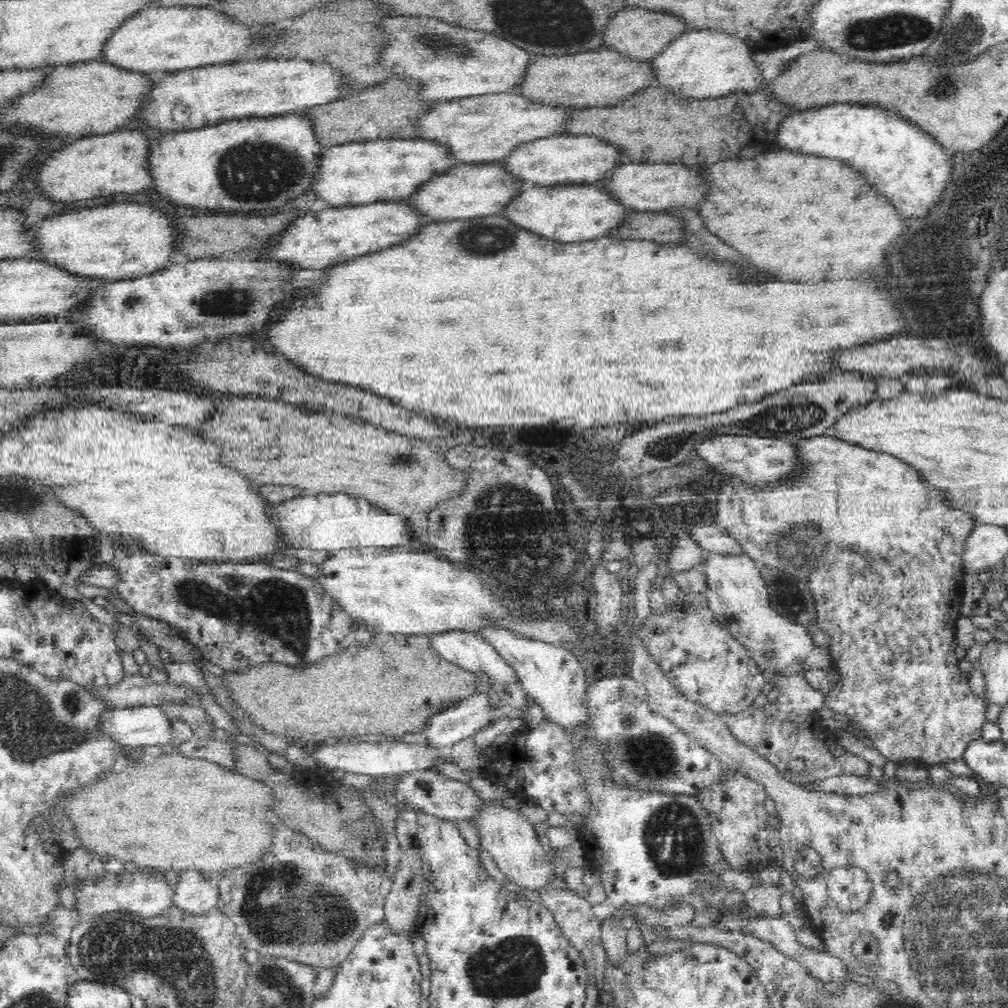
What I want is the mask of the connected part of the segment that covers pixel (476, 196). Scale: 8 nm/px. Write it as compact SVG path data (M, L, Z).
M504 162L464 163L450 168L444 176L430 180L420 188L418 194L412 194L404 203L414 205L420 213L429 216L432 221L472 219L476 217L501 214L525 189L524 179L516 177L506 169Z

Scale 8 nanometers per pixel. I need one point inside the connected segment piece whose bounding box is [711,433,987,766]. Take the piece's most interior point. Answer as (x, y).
(883, 551)

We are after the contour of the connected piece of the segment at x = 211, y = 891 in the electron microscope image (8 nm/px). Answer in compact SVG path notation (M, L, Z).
M188 870L182 874L178 882L178 890L174 894L174 907L184 911L207 914L222 902L220 887L214 886L208 876L200 870Z

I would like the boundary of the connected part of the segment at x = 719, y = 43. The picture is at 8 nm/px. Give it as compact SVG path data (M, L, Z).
M689 30L668 46L667 52L654 58L658 85L668 87L680 97L715 99L738 91L756 92L766 83L758 60L754 60L757 50L744 39L728 32Z

